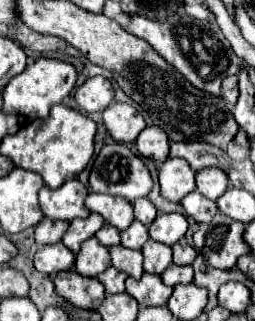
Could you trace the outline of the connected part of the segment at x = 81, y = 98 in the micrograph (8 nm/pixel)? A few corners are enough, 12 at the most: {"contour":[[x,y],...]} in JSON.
{"contour":[[90,77],[76,89],[84,113],[104,111],[114,99],[106,77]]}

